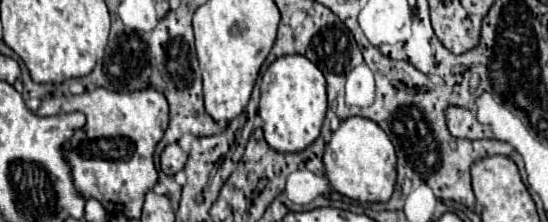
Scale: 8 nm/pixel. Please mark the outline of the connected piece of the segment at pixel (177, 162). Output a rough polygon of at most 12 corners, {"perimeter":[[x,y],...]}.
{"perimeter":[[172,143],[160,155],[166,175],[184,169],[188,153]]}

